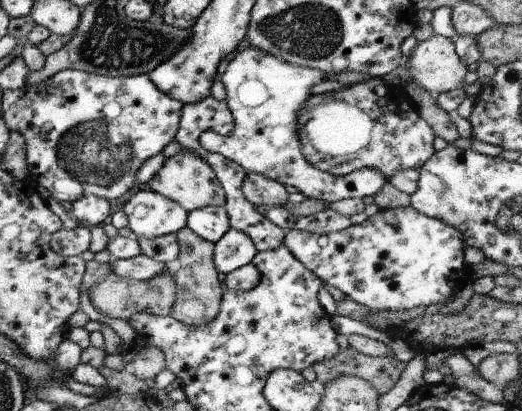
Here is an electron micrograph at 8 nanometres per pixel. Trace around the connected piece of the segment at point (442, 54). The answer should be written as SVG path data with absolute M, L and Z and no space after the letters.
M432 34L424 41L419 41L406 60L407 73L417 86L425 89L431 95L438 95L463 87L466 65L455 55L454 45L449 37Z

